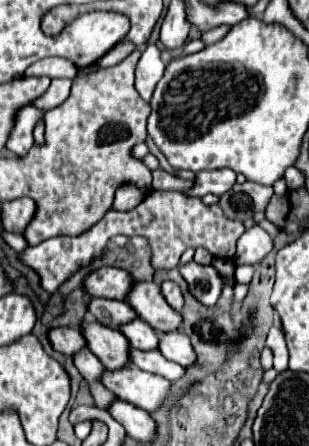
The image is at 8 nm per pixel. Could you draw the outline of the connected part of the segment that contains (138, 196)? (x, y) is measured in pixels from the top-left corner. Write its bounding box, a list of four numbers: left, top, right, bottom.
[112,183,144,211]

